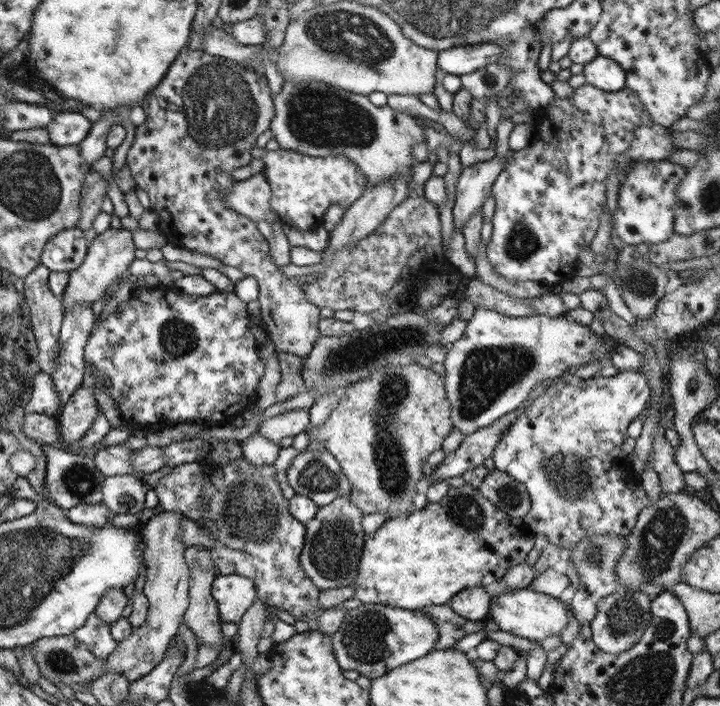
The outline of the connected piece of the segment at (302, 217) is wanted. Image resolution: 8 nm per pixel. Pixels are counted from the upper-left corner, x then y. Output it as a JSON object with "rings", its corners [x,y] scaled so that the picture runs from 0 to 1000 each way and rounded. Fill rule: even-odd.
{"rings":[[[388,210],[382,214],[368,212],[360,224],[363,246],[375,263],[375,293],[390,307],[393,314],[408,324],[424,326],[438,319],[449,317],[449,302],[453,295],[465,288],[481,296],[492,283],[501,278],[507,266],[507,251],[492,229],[479,224],[475,218],[460,218],[451,222],[424,221],[410,212]]]}

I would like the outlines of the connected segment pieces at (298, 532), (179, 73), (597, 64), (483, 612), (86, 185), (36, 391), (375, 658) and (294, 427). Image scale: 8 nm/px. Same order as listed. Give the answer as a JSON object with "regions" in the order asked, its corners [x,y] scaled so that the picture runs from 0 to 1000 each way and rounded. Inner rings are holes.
{"regions":[[[[335,646],[318,657],[307,654],[304,663],[297,664],[296,680],[306,691],[294,707],[283,710],[283,731],[276,734],[276,745],[285,748],[296,763],[296,776],[286,779],[292,782],[292,793],[300,802],[301,813],[335,813],[351,820],[357,847],[374,860],[397,864],[410,877],[425,875],[426,881],[433,881],[429,891],[440,892],[439,874],[449,865],[442,861],[446,836],[426,819],[415,795],[424,762],[422,744],[400,724],[400,708],[392,704],[378,659],[351,660]]],[[[258,65],[235,92],[221,120],[207,129],[204,150],[200,152],[201,173],[188,178],[174,231],[188,258],[188,266],[196,266],[204,275],[206,296],[218,303],[218,326],[239,348],[286,360],[300,365],[307,374],[325,377],[340,391],[351,394],[358,405],[361,453],[381,497],[424,507],[442,476],[444,438],[425,429],[410,397],[396,394],[388,385],[386,377],[379,374],[372,358],[371,340],[357,326],[354,314],[308,288],[313,276],[328,261],[319,244],[353,229],[349,212],[354,210],[354,198],[374,181],[379,167],[381,150],[374,136],[368,105],[354,109],[346,93],[336,93],[322,85],[283,75],[281,71],[263,71]]],[[[829,78],[810,92],[811,116],[840,130],[858,130],[868,125],[868,103],[847,82]]],[[[660,830],[640,836],[638,841],[622,850],[619,857],[632,870],[649,878],[663,880],[678,875],[681,851],[678,833]]],[[[124,241],[119,244],[115,256],[115,269],[111,275],[110,295],[113,299],[107,323],[114,327],[124,326],[132,306],[138,303],[138,292],[140,292],[142,279],[146,276],[147,256],[133,242]]],[[[54,525],[46,531],[43,561],[38,571],[38,581],[60,588],[78,589],[82,582],[82,559],[75,548],[69,530]]],[[[504,856],[482,864],[469,891],[460,898],[461,925],[471,946],[494,949],[504,960],[526,960],[596,922],[607,907],[606,887],[583,863],[563,864],[532,856]]],[[[415,578],[374,592],[361,601],[354,615],[369,618],[374,626],[388,630],[390,620],[425,610],[429,601],[429,578]]]]}

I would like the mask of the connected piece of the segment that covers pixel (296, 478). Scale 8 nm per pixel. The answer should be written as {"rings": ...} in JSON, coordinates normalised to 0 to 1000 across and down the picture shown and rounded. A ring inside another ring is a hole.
{"rings":[[[451,637],[413,640],[394,670],[408,700],[429,705],[442,718],[486,698],[483,677],[474,669],[465,647]]]}

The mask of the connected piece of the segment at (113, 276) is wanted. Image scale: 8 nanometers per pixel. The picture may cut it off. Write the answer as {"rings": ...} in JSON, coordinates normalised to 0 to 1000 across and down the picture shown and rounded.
{"rings":[[[151,322],[142,330],[126,337],[125,347],[119,351],[119,358],[113,374],[96,387],[93,408],[85,421],[85,446],[90,448],[101,435],[110,429],[126,432],[136,422],[143,421],[154,412],[154,404],[168,394],[168,390],[178,382],[178,377],[186,367],[185,354],[188,348],[179,326],[169,322],[158,324]]]}

